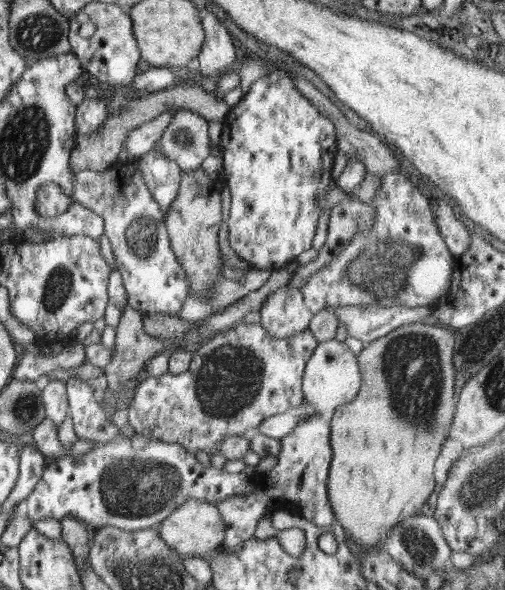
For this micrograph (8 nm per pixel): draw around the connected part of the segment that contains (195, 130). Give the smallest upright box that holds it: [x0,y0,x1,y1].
[154,107,212,172]

